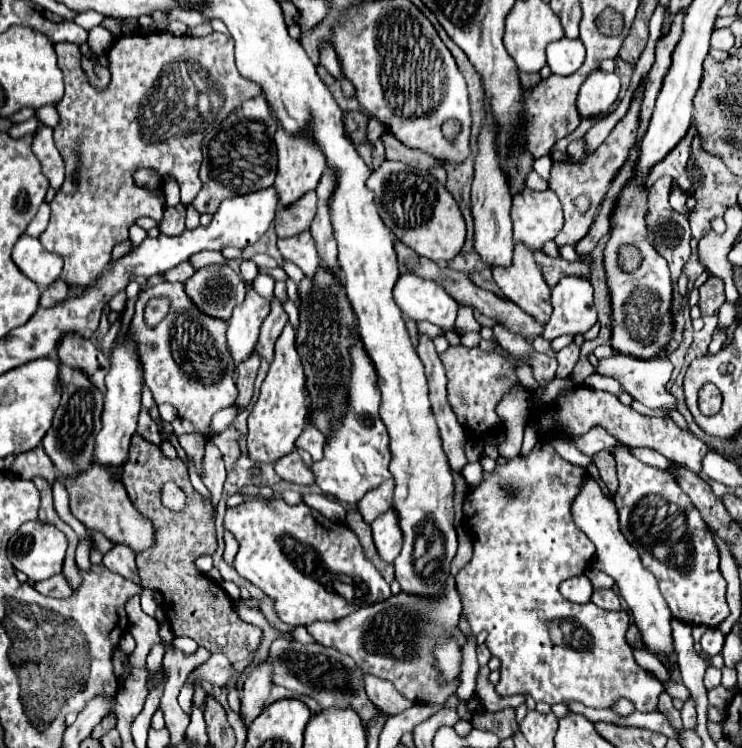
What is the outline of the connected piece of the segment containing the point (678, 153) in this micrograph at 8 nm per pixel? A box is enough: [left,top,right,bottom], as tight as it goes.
[645,122,698,190]

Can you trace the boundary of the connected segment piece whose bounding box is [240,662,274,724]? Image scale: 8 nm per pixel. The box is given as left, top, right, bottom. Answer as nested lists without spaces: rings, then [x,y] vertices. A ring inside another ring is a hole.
[[[262,664],[256,670],[250,672],[248,680],[244,682],[244,696],[242,696],[242,718],[246,724],[250,724],[262,710],[270,696],[274,682],[270,680],[270,664]]]

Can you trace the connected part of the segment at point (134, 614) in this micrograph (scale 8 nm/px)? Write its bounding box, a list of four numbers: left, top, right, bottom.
[128,596,160,668]

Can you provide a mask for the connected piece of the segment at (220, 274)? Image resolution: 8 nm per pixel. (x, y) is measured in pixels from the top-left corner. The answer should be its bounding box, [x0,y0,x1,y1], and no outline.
[184,264,246,320]

